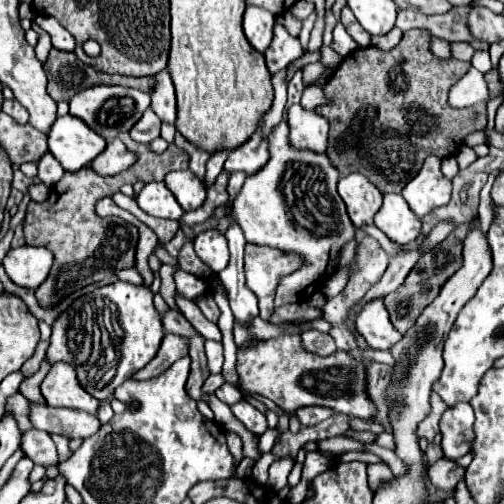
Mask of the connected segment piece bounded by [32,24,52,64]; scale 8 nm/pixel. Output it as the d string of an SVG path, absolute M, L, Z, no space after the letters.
M32 24L32 28L40 34L40 40L38 40L38 44L36 44L36 58L44 64L46 60L48 60L48 54L50 54L50 48L52 48L52 44L50 44L50 36L46 34L46 32L42 32L36 24Z

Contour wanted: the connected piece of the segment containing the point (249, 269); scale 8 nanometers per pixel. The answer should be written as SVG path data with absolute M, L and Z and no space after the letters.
M248 244L244 254L244 270L246 270L246 286L256 294L260 316L264 320L274 312L274 294L282 276L286 276L286 268L298 268L302 260L298 254L284 254L276 248Z

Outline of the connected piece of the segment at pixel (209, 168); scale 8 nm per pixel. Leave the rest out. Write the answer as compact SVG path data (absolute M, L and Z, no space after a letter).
M216 152L214 156L210 156L210 160L206 164L206 176L204 176L206 188L210 188L216 182L218 174L222 172L222 166L224 166L226 158L228 158L228 152Z

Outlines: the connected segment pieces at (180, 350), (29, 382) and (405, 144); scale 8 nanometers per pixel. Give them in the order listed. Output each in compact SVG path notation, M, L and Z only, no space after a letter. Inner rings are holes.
M166 334L162 338L160 350L154 356L154 360L150 360L150 364L146 364L142 370L138 370L132 378L134 380L148 380L154 376L160 376L164 370L168 370L178 358L188 354L188 340L184 336L174 336L174 334Z
M44 360L42 366L40 366L40 370L38 370L34 376L26 378L26 380L20 384L20 394L22 394L28 402L32 402L32 404L46 404L44 398L42 398L42 392L40 392L40 384L42 384L42 380L46 378L48 370L50 370L50 366L48 366L48 362Z
M408 30L404 32L400 44L388 52L382 52L374 46L360 48L352 52L348 58L340 62L340 66L332 72L324 86L324 94L330 98L330 104L316 108L322 116L330 120L330 138L328 138L328 150L326 156L330 158L332 166L340 170L342 176L360 172L382 192L394 192L400 194L402 188L418 174L418 168L422 168L426 156L438 156L438 158L450 158L454 156L462 140L474 132L486 128L488 116L486 116L487 102L480 102L472 107L458 109L448 104L448 92L450 88L466 74L470 68L468 62L456 62L438 60L428 50L428 38L430 32L426 30Z

